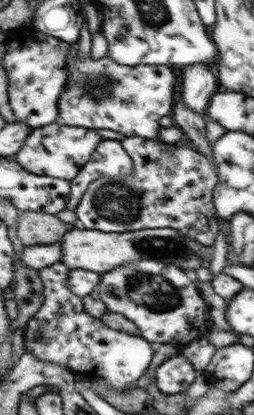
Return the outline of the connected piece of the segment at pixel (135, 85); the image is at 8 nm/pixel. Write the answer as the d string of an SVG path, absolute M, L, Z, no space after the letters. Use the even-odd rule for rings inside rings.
M78 45L70 48L67 68L71 68L71 76L67 80L67 92L63 92L63 104L58 104L58 117L63 119L65 125L83 128L115 130L126 137L139 136L147 140L160 140L159 120L163 116L172 114L174 105L173 94L177 84L177 76L169 65L137 65L123 66L106 55L95 60L91 56L85 59L77 57Z

